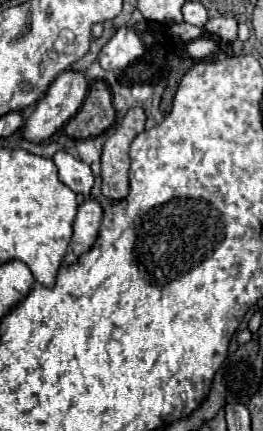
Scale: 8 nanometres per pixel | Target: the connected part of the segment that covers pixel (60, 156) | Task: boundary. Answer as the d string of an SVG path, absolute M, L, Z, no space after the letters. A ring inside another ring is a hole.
M58 151L54 155L54 163L58 167L58 177L64 185L68 185L78 195L90 197L90 191L94 185L94 175L84 161L72 157L66 151Z

